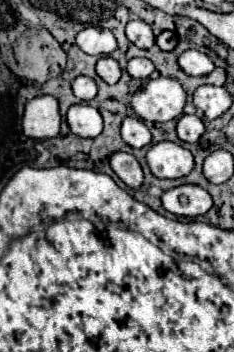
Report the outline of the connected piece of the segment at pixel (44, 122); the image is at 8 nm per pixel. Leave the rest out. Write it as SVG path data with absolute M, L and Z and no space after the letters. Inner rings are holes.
M50 95L34 97L26 103L22 131L30 139L50 139L60 133L58 101Z

